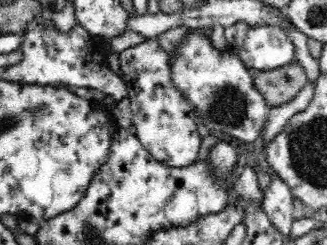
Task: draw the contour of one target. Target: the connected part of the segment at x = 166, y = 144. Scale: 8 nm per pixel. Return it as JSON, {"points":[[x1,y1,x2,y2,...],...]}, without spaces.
{"points":[[143,40,135,46,125,48,119,53,119,73,125,87,127,87,128,97,131,102,133,112,132,124,135,126,136,137,142,145,150,151,153,157,159,162,172,166,173,168,183,168,199,160,201,152,201,134,197,130,196,106,190,101,189,95,181,86,178,86,177,78,174,78,173,57,162,47,162,43,155,40]]}

